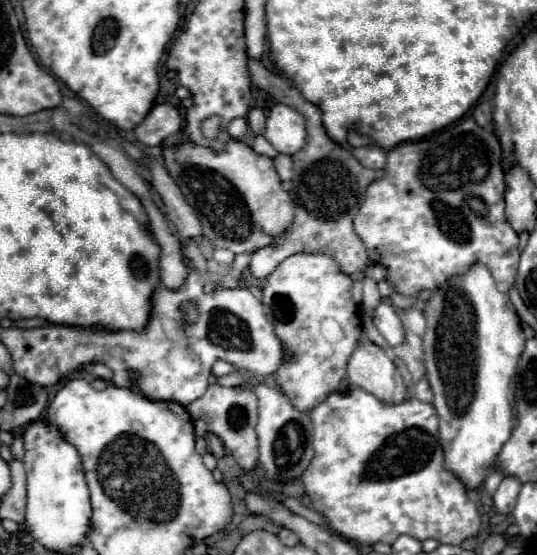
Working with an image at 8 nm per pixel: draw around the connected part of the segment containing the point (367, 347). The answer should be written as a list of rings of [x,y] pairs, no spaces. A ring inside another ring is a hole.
[[[361,339],[347,363],[349,387],[359,387],[381,401],[397,403],[409,397],[393,359],[375,343]],[[395,369],[395,379],[393,379]]]

